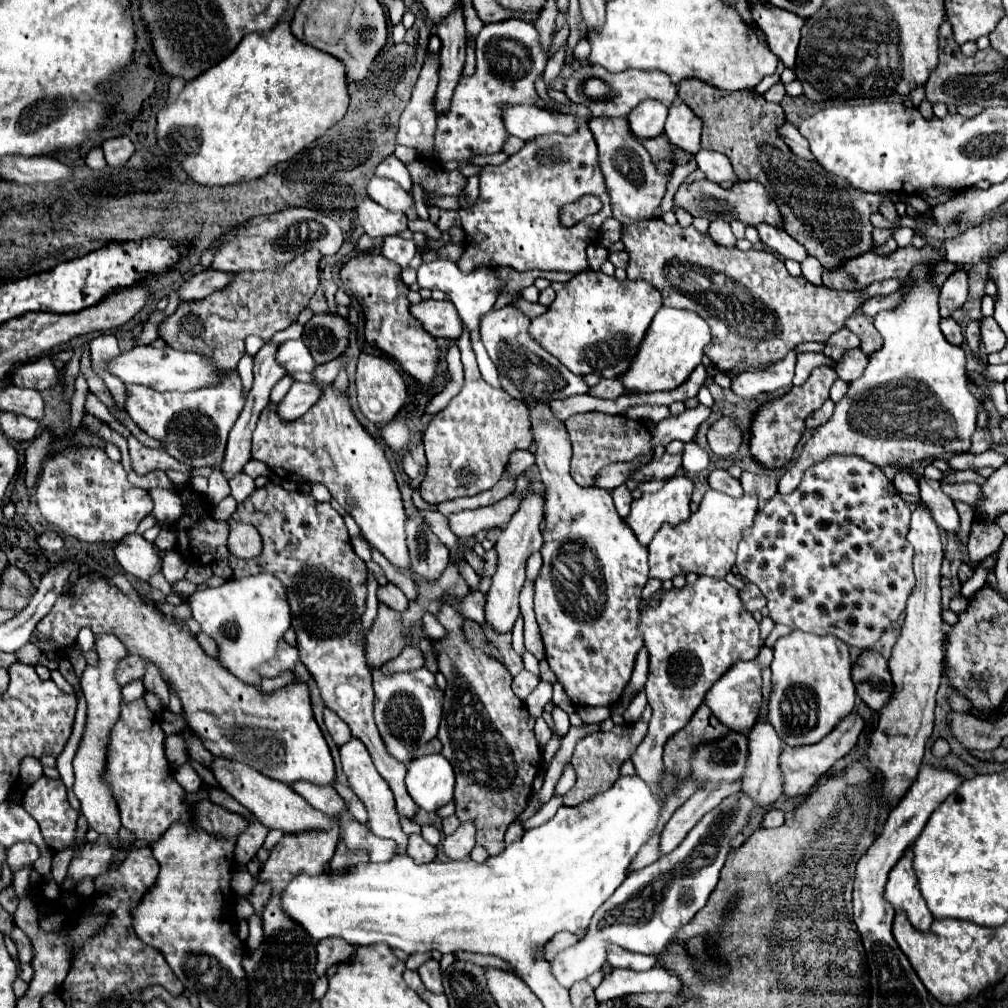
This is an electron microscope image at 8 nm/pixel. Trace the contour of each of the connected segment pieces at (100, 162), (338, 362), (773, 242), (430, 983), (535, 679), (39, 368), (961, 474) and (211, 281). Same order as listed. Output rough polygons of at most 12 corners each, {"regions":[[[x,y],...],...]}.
{"regions":[[[101,148],[85,156],[85,164],[93,170],[107,166]],[[340,356],[313,372],[315,382],[333,382],[341,368],[347,366]],[[757,226],[761,242],[779,258],[803,262],[807,250],[783,230]],[[431,958],[418,969],[424,986],[444,992],[440,963]],[[529,670],[513,678],[513,690],[521,700],[537,688],[539,676]],[[49,356],[13,372],[13,384],[45,390],[57,384]],[[976,471],[943,473],[943,483],[974,482],[981,486],[985,478]],[[203,270],[189,276],[177,296],[193,302],[231,282],[231,272]]]}

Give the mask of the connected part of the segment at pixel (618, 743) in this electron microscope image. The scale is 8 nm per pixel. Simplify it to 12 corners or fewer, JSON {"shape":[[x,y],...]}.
{"shape":[[648,723],[615,726],[577,742],[577,784],[565,806],[607,790]]}

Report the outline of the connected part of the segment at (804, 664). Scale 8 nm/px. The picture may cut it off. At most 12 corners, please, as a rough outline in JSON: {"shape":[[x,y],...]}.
{"shape":[[801,630],[773,646],[771,724],[823,740],[855,706],[845,642]]}

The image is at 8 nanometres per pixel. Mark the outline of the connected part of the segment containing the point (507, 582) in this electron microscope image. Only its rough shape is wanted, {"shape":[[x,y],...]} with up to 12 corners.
{"shape":[[529,490],[503,528],[485,620],[509,632],[525,562],[543,546],[545,496]]}

